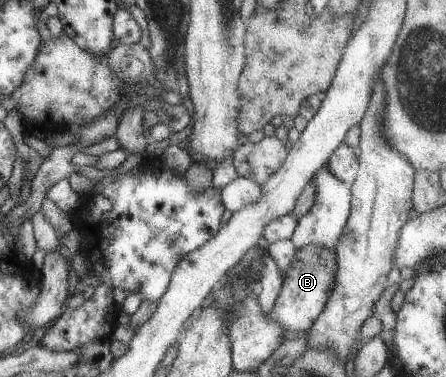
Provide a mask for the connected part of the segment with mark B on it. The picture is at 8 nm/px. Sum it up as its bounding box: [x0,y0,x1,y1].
[269,245,336,333]

